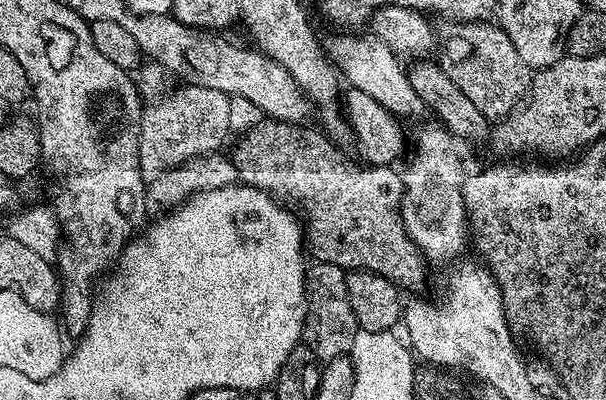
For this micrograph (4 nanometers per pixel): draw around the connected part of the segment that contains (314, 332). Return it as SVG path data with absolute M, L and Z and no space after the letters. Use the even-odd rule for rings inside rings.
M312 262L307 267L307 312L303 322L302 346L313 349L320 361L341 359L350 352L359 322L349 305L349 289L345 289L347 272L332 263Z

